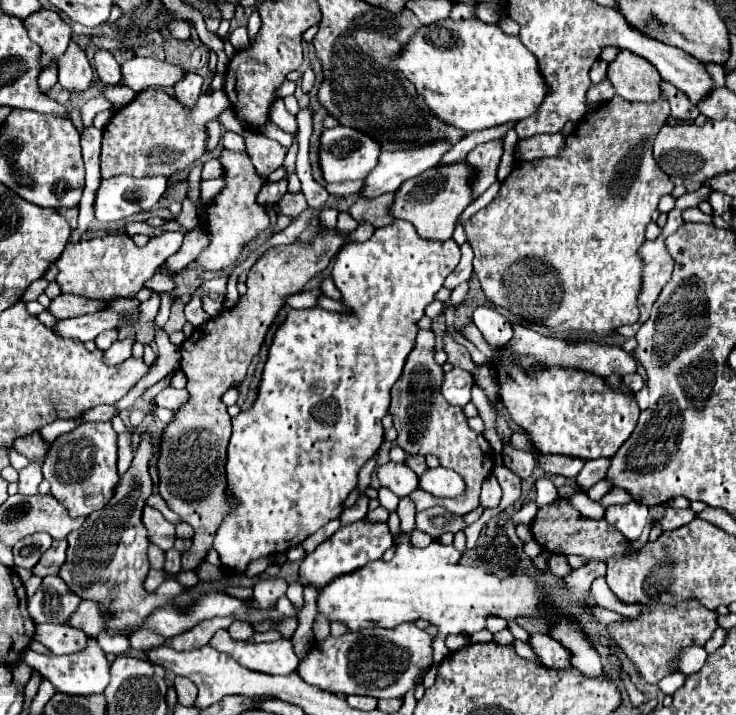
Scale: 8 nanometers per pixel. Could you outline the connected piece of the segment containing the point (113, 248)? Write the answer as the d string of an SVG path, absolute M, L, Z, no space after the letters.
M167 231L159 237L151 237L147 245L137 247L127 235L105 235L89 241L67 243L65 251L57 259L57 285L61 293L81 295L87 299L113 299L113 297L131 297L143 289L145 281L167 261L169 255L177 253L183 243L183 233Z

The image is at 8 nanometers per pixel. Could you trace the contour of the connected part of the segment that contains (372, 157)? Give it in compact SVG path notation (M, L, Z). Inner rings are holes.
M333 127L323 129L319 137L319 167L323 171L323 179L327 183L343 183L343 181L357 181L365 179L369 171L377 165L381 147L377 141L373 141L369 135L351 129L351 127Z

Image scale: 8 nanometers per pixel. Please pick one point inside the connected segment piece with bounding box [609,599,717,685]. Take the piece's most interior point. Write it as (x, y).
(651, 641)

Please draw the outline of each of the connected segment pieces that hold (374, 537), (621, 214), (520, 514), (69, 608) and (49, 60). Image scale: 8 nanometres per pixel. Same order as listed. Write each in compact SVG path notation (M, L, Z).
M357 521L353 525L345 525L339 527L339 531L325 543L321 543L313 553L309 553L299 567L297 579L303 587L311 585L317 591L323 589L329 581L333 581L333 577L337 577L339 573L353 573L353 569L361 569L365 567L369 561L381 559L381 555L393 545L393 537L389 533L389 527L385 523L365 523L365 521Z
M661 93L659 101L655 103L631 103L619 95L615 95L611 101L601 103L599 107L595 107L593 111L585 113L577 125L577 129L567 135L567 143L565 149L561 151L561 155L557 157L543 157L537 161L523 161L517 163L513 167L513 171L507 175L505 181L501 181L501 187L495 195L495 199L479 209L471 219L465 221L465 235L467 241L475 253L473 257L473 271L487 295L487 299L495 305L495 307L503 307L509 309L513 315L525 317L529 321L535 323L543 323L545 327L553 329L553 331L589 331L589 333L611 333L617 327L625 325L625 323L635 323L639 319L639 309L637 309L637 295L639 295L639 287L641 287L641 269L643 269L643 261L637 255L637 249L643 245L645 241L645 227L651 223L653 213L657 211L657 203L663 195L673 191L673 181L669 179L669 175L665 175L665 171L657 165L655 157L653 157L653 137L659 133L661 125L667 125L671 117L669 111L669 101L667 95Z
M531 499L517 513L513 513L511 519L513 519L513 523L525 523L529 527L531 521L533 521L533 517L535 517L535 513L537 513L537 505L535 505L535 499Z
M51 575L43 579L43 585L29 597L29 615L35 623L65 623L77 609L81 597L77 597L61 577Z
M41 9L25 19L29 39L41 47L41 67L53 65L71 41L71 27L53 11Z

